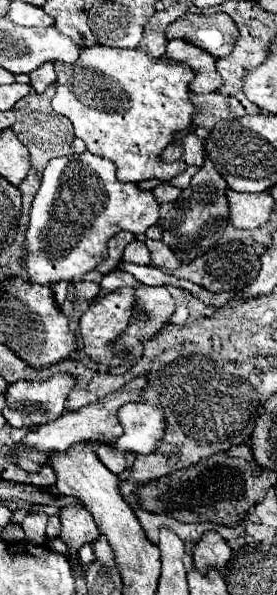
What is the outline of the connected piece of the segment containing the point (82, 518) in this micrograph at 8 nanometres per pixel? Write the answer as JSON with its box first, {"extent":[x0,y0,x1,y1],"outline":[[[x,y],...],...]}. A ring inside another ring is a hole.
{"extent":[59,503,99,561],"outline":[[[79,503],[63,507],[59,513],[59,519],[63,523],[59,537],[67,543],[73,561],[77,561],[79,547],[85,543],[93,543],[99,535],[99,529],[97,529],[91,513]]]}

